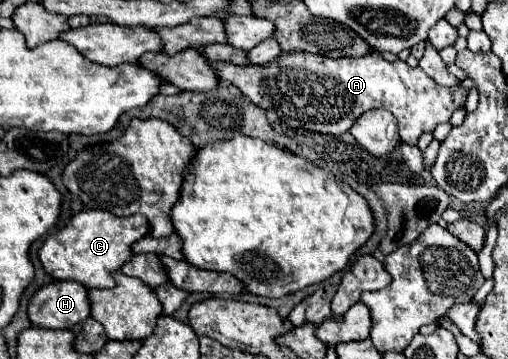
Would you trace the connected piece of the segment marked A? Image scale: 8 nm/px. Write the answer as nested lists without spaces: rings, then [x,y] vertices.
[[[303,51],[281,53],[277,61],[269,65],[229,65],[209,63],[221,81],[233,83],[249,101],[265,111],[277,113],[277,117],[289,127],[309,129],[317,133],[341,135],[371,109],[387,109],[399,123],[401,141],[417,145],[423,133],[435,131],[439,123],[447,123],[455,109],[465,105],[469,89],[443,87],[435,83],[419,67],[409,67],[405,61],[385,61],[381,53],[371,51],[363,57],[339,57],[329,59],[325,55],[311,55]]]

